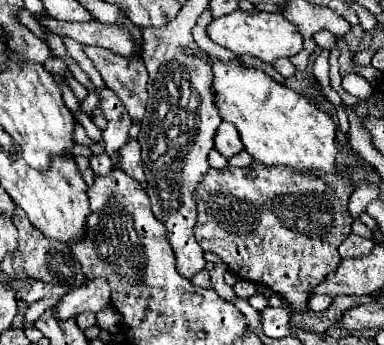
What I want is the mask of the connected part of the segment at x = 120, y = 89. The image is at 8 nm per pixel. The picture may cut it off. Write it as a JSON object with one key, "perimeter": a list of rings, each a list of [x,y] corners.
{"perimeter":[[[86,45],[84,53],[88,55],[88,59],[92,59],[108,89],[112,89],[120,97],[132,123],[138,123],[138,117],[144,115],[144,103],[148,101],[148,73],[144,61],[140,61],[140,57],[126,59],[96,45]]]}

